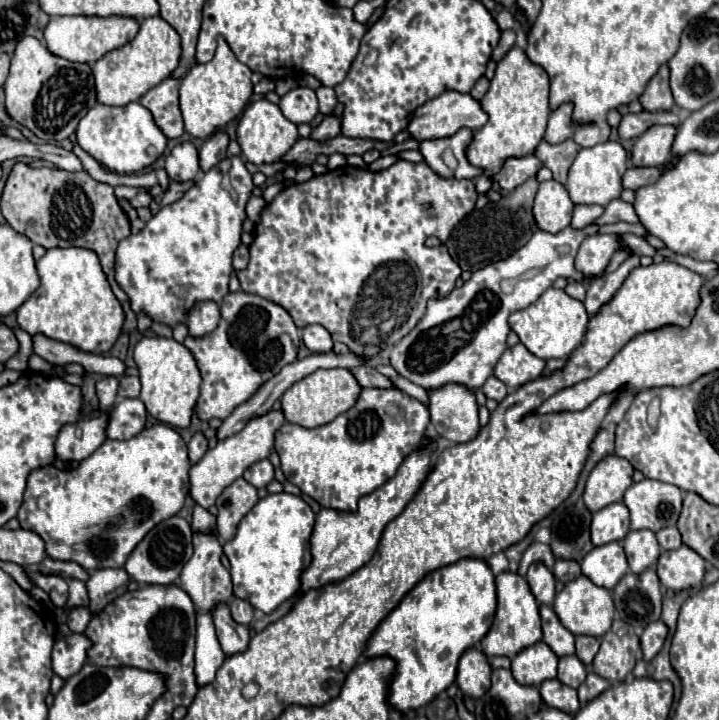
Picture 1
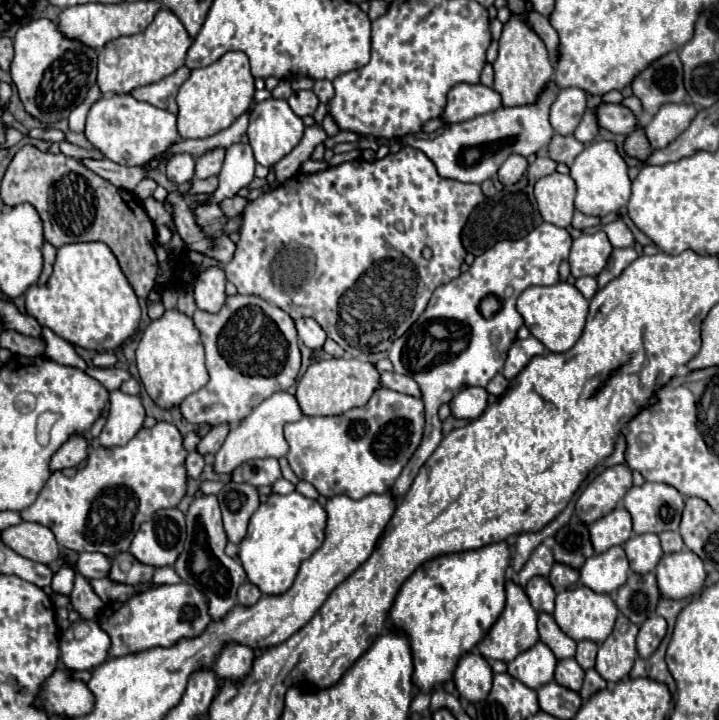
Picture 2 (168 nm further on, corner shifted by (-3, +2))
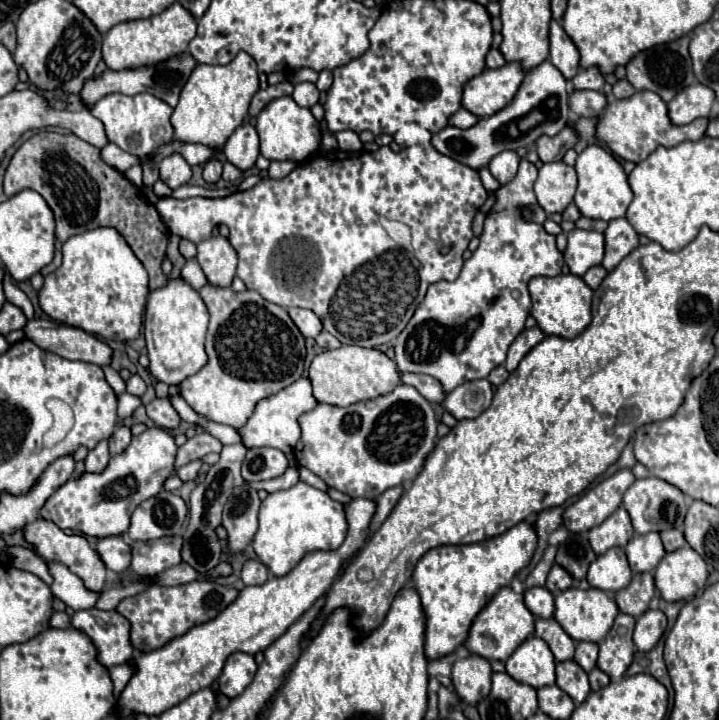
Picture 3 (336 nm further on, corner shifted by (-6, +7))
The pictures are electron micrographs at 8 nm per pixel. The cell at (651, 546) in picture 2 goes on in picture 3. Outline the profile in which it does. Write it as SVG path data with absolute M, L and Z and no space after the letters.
M645 533L645 535L635 535L627 547L625 547L629 565L633 573L643 573L643 571L655 571L657 563L663 559L663 543L659 533Z

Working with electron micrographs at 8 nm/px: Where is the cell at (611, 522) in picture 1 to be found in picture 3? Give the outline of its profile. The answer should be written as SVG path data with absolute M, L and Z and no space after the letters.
M619 507L611 517L607 517L601 525L589 531L589 543L595 555L603 555L611 547L625 547L631 537L633 525L623 507Z

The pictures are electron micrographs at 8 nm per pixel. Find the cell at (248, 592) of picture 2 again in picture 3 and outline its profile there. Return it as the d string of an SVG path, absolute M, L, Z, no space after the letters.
M257 559L245 561L243 571L241 571L241 581L243 581L245 585L263 585L267 579L269 579L269 569L267 569L267 565L263 565L263 563L257 561Z

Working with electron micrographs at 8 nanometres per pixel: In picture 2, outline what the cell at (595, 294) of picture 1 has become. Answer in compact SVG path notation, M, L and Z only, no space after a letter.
M614 248L606 268L598 274L598 288L604 288L608 282L612 282L614 278L618 278L628 264L632 264L638 258L634 248Z

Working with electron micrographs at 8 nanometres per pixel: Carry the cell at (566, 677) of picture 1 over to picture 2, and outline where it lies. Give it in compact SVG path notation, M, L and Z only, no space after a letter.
M574 658L558 660L558 666L556 666L556 682L560 682L562 686L578 692L580 686L582 686L582 680L584 680L584 670L580 668L580 664Z

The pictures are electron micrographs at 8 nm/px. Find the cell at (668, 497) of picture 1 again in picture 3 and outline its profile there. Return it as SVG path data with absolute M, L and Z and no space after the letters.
M647 477L647 479L637 479L623 497L623 507L627 509L633 529L637 535L645 535L649 531L665 531L665 529L681 529L685 513L687 513L687 503L685 503L685 495L673 487L671 483L657 479L657 477Z

